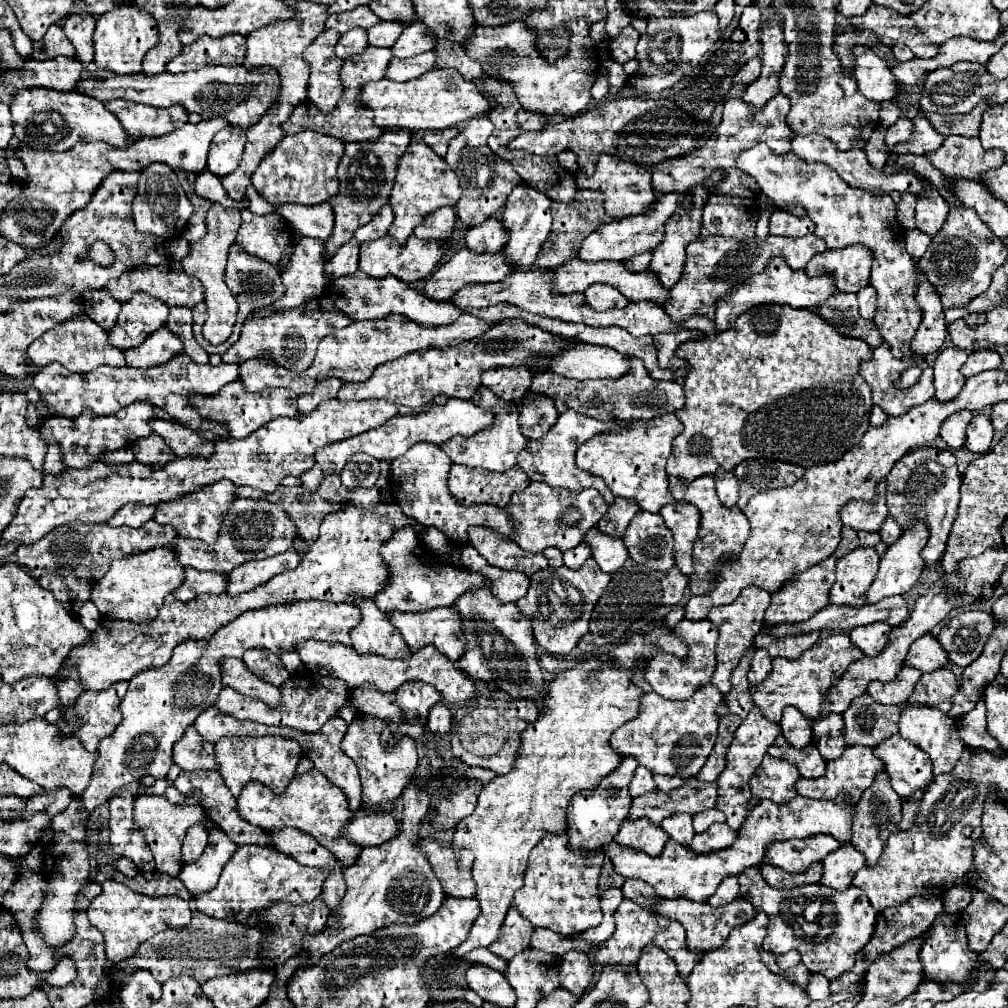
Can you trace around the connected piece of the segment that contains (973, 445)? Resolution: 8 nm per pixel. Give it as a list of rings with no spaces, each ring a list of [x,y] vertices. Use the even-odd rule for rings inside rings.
[[[979,414],[971,420],[971,424],[967,428],[965,448],[971,452],[987,452],[991,448],[993,434],[995,434],[995,428],[991,424],[991,418],[985,414]]]

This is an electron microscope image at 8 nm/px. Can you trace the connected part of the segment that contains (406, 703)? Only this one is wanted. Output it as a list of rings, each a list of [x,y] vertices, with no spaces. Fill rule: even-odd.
[[[405,682],[395,690],[395,702],[403,712],[403,720],[399,724],[423,726],[429,710],[441,702],[441,696],[437,696],[437,690],[425,682]]]

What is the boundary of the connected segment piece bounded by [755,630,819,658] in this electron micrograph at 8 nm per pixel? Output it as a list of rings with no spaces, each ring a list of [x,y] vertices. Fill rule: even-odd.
[[[761,630],[755,636],[755,644],[757,648],[763,648],[769,652],[771,658],[783,656],[783,658],[799,658],[805,650],[813,648],[813,644],[817,642],[819,632],[811,632],[807,636],[791,636],[789,640],[773,640],[771,636],[765,636],[765,630]]]

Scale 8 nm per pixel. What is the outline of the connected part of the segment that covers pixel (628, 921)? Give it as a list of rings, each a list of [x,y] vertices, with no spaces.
[[[623,900],[619,904],[619,908],[615,910],[613,914],[615,918],[615,932],[613,936],[603,942],[603,944],[597,944],[593,946],[587,956],[591,956],[591,960],[599,966],[615,966],[615,964],[623,964],[623,966],[635,966],[639,956],[641,956],[641,950],[647,946],[647,944],[655,944],[659,948],[663,948],[671,958],[675,958],[677,962],[677,968],[679,968],[679,974],[683,976],[683,980],[687,978],[687,974],[693,970],[695,962],[701,958],[701,956],[691,956],[687,952],[687,944],[685,944],[685,928],[681,924],[677,924],[675,920],[669,920],[669,918],[663,918],[663,916],[657,916],[653,910],[647,910],[647,908],[641,908],[639,904],[635,904],[633,900]]]

